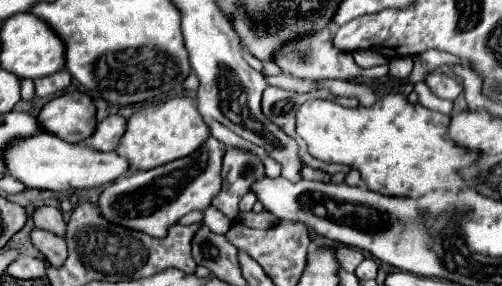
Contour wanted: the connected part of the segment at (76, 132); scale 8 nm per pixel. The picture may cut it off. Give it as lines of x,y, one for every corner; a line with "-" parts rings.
66,92
52,98
38,114
44,132
60,136
70,144
86,140
96,128
96,106
84,92

